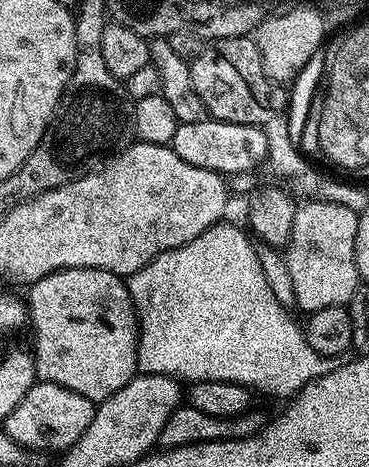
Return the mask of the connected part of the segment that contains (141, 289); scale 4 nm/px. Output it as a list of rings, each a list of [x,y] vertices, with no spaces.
[[[220,221],[215,226],[205,229],[201,237],[181,245],[177,249],[169,249],[157,257],[153,257],[137,273],[133,273],[127,280],[127,292],[131,295],[131,304],[135,307],[135,313],[139,320],[139,366],[138,370],[144,375],[167,375],[170,379],[186,381],[188,384],[197,382],[233,382],[241,386],[259,390],[263,395],[276,395],[282,401],[290,400],[306,383],[313,379],[325,377],[327,373],[333,373],[340,367],[338,358],[328,357],[317,353],[309,345],[304,330],[295,325],[290,319],[289,311],[278,303],[277,298],[273,297],[273,291],[269,289],[269,284],[265,281],[265,276],[261,269],[261,262],[256,253],[256,244],[252,236],[246,230],[234,227],[228,221]]]

